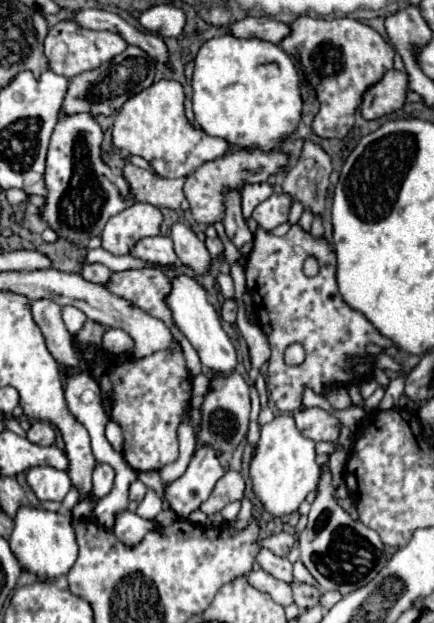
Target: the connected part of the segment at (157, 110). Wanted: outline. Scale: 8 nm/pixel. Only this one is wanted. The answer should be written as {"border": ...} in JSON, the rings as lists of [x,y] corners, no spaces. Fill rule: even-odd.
{"border":[[[158,80],[132,96],[114,116],[114,146],[122,152],[142,156],[162,178],[184,178],[200,164],[220,158],[230,150],[224,138],[212,138],[186,118],[184,88],[176,80]]]}

